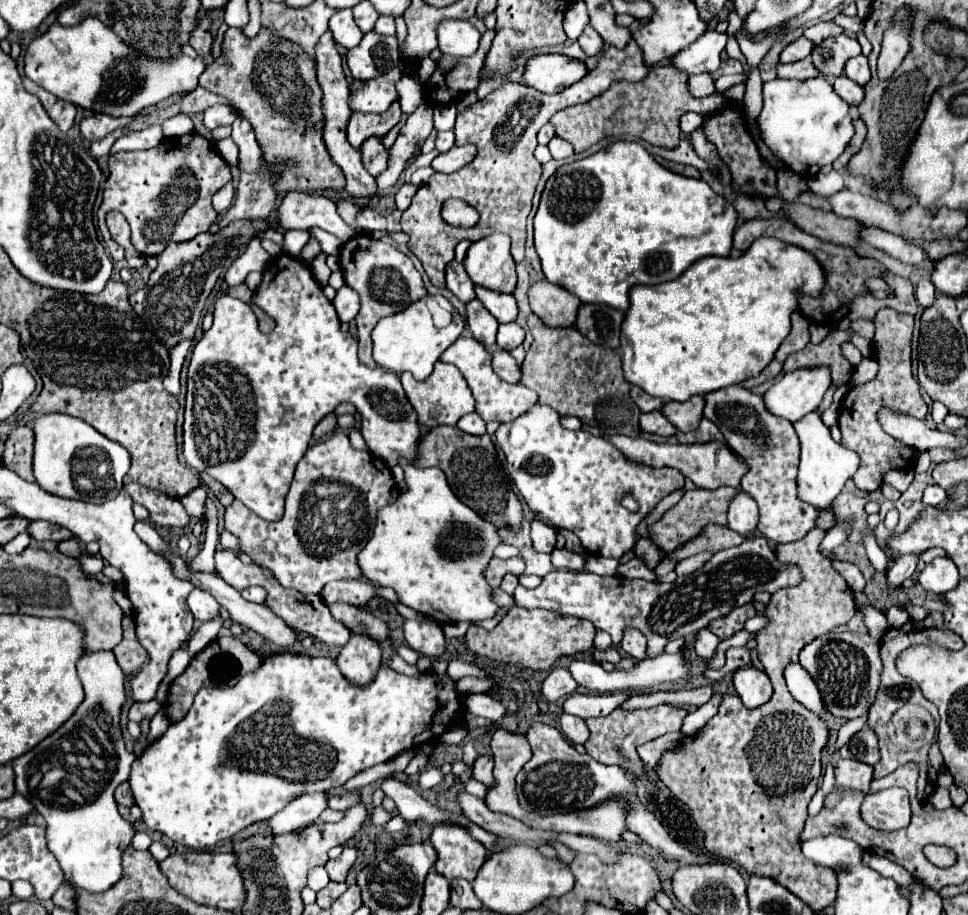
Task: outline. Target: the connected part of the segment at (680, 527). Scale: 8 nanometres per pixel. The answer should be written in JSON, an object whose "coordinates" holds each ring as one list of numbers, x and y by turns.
{"coordinates":[[718,487,716,491,708,491,708,489,686,491,684,497,652,527,652,533,650,533,652,541,656,541,656,545,660,545,660,549,668,555,684,541,696,537,704,525,708,523,726,525,728,523,726,513,728,513,728,503,732,501,732,495,736,495,736,489,732,487]]}

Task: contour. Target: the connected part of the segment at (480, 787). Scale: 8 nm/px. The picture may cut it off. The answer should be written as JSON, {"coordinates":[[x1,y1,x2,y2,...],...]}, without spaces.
{"coordinates":[[470,777,470,779,466,781,466,785,464,785,464,789,466,789,468,793,472,793,472,795,476,795,476,797,480,797,480,799,484,799,484,795,486,795,486,785,484,785,482,781,478,781,478,779,474,779,474,777]]}

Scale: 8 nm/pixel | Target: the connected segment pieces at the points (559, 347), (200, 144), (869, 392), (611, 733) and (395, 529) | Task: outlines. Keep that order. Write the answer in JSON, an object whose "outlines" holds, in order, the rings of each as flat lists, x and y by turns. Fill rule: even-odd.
{"outlines":[[[536,315,528,317,528,327,534,343,520,367,520,385,536,391,540,405,550,405,562,417,574,415,584,425,598,427,606,435,640,435,640,409,630,397,630,383,624,379,618,351,590,343,574,327,550,329],[590,361,596,365,596,369,590,365]],[[198,133,164,139,158,147,148,151,120,151,110,155,108,167,110,177,104,183,98,227,114,261,122,261,126,249,110,237,106,225,106,215,110,211,120,211,126,217,132,229,132,245,140,255,160,255,168,243,188,241,216,223,218,213,212,207,212,195,232,179,230,167,218,155,214,143]],[[880,309,874,319,876,335,874,335,874,355,880,363,878,375,872,383,852,387,840,405,840,431,842,431,842,445,856,451,862,459,860,469,852,477,858,489,862,491,876,491,882,485,882,475,890,469,912,469,916,461,916,451,902,445,894,437,890,437,880,425,876,425,876,411,882,405,888,405,896,411,906,415,924,419,928,407,920,395,920,385,912,377,910,369,910,345,912,345,912,331,914,331,914,317,898,313,894,309]],[[656,705,652,709,636,709,636,711,622,711,616,709,606,717,598,717,598,719,586,719,586,725,590,729,590,737,584,743,586,753,604,763,604,765,620,765,624,767,624,771,632,777,638,779,646,779,646,767,638,755,638,745,644,745,646,741,652,741,668,731,680,731,684,717,688,715,688,711,684,707,676,707,676,705]],[[404,463,404,479,408,483,408,491,400,493,400,497,396,499,396,503,386,505,380,509,378,519,376,519,376,527,374,533,370,537,370,541,366,543,366,547,360,551,358,555,358,563,362,567,364,577,376,581,380,587,392,587,398,597,400,603,404,603,406,607,412,607,418,613,430,615,442,623,454,623,454,621,480,621,480,619,490,619,496,615,498,605,490,599,492,589,486,583,482,571,486,569,488,561,492,559,492,551,494,547,500,543,498,537,498,529,484,521,478,513,474,513,470,507,466,507,448,487,446,475,438,469,418,469,414,465],[458,528,466,528,467,533,473,532,477,538,476,542,480,547,479,553,463,554,456,557,444,556,438,551,438,544,440,539,443,539,451,534,453,531,460,531]]]}

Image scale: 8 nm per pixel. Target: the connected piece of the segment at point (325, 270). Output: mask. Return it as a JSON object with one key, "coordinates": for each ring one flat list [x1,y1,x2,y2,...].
{"coordinates":[[320,253,312,263,310,263,310,267,312,267,312,273,314,273,314,277,316,277,316,281,324,287,326,283,328,283,328,277,330,277,330,267,326,265,326,253]]}

